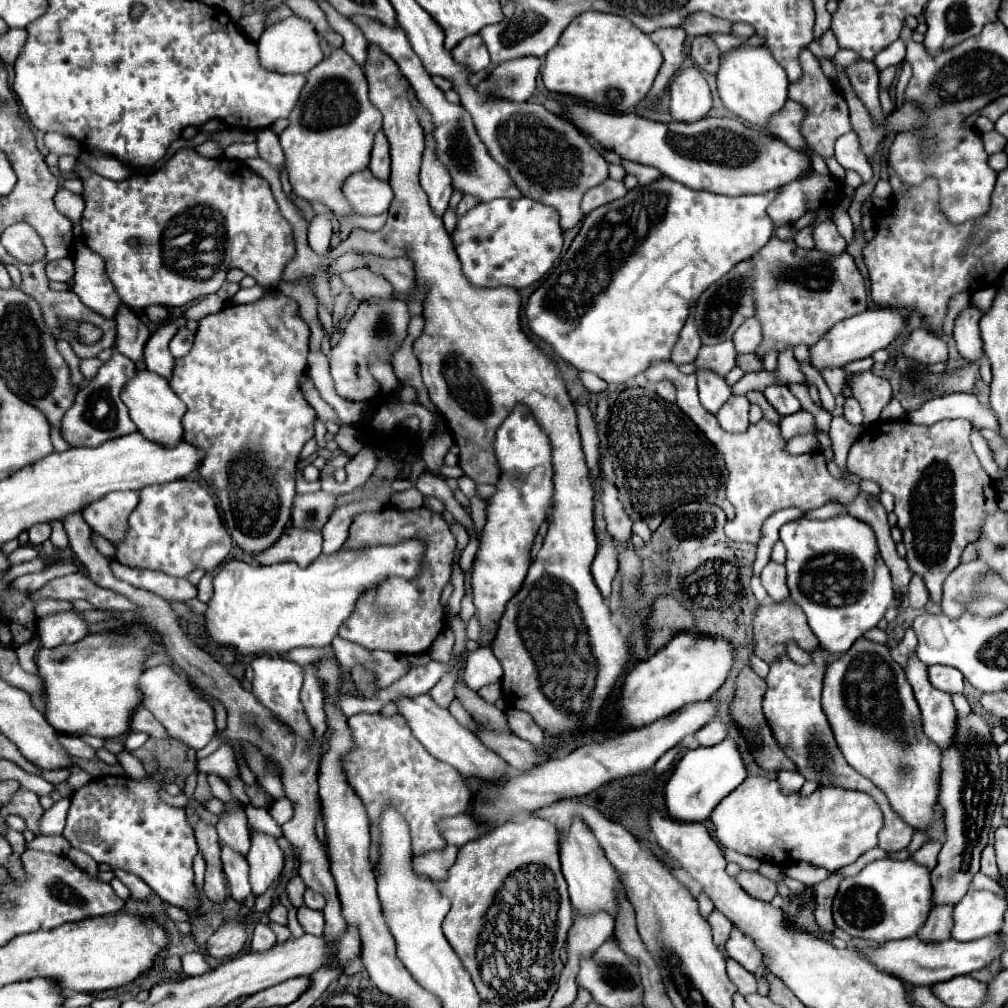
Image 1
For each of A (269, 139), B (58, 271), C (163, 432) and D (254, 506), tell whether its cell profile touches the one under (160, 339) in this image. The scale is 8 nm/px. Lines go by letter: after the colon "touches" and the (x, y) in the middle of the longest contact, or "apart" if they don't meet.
A: apart
B: apart
C: touches (157, 373)
D: touches (173, 370)

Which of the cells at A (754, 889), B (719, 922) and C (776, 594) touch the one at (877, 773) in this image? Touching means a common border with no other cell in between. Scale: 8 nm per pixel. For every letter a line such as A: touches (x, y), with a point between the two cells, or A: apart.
A: apart
B: apart
C: apart

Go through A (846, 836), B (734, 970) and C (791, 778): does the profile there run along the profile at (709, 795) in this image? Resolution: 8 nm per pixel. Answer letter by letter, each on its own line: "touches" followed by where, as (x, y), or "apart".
A: touches (726, 795)
B: apart
C: apart

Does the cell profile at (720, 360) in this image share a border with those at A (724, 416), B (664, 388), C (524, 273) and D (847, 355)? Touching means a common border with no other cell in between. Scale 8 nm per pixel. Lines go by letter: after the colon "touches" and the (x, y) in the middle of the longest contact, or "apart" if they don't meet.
A: apart
B: apart
C: apart
D: apart

